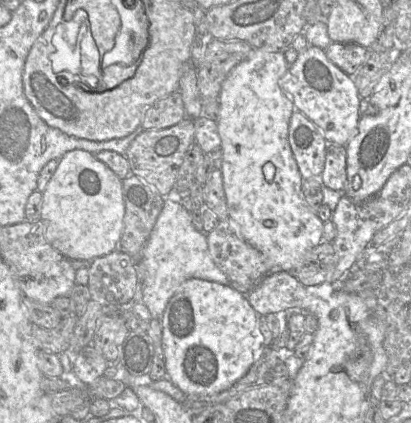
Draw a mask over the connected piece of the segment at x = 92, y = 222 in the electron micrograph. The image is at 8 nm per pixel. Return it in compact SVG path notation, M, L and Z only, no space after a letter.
M84 150L67 152L60 160L45 191L42 193L41 223L46 240L71 260L92 261L118 249L123 231L124 201L122 181L95 155Z

